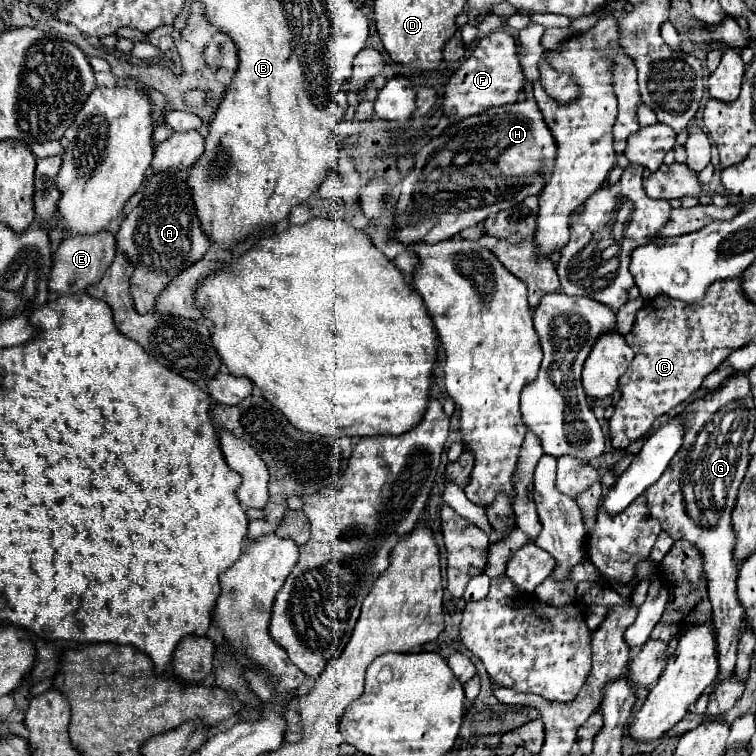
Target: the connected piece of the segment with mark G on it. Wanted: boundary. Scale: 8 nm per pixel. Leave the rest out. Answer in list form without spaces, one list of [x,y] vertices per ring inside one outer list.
[[[746,374],[728,376],[718,390],[690,402],[680,414],[686,416],[682,452],[674,456],[670,468],[662,474],[662,480],[646,490],[646,502],[650,516],[662,524],[662,530],[668,532],[672,540],[688,540],[704,558],[708,598],[718,642],[718,680],[724,680],[734,672],[736,646],[744,628],[744,608],[736,588],[738,564],[734,560],[736,536],[732,512],[750,462],[748,448],[754,436],[754,398],[750,392],[750,378]]]

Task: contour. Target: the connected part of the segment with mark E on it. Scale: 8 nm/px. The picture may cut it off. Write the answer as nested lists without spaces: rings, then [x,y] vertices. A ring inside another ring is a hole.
[[[98,232],[98,236],[68,236],[60,244],[50,274],[50,290],[58,294],[84,292],[86,286],[96,284],[110,268],[116,254],[116,238],[112,232]]]

